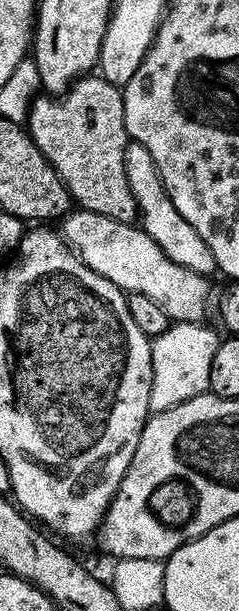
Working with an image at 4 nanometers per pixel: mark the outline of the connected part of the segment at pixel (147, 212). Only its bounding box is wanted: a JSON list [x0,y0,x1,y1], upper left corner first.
[126,143,216,277]

